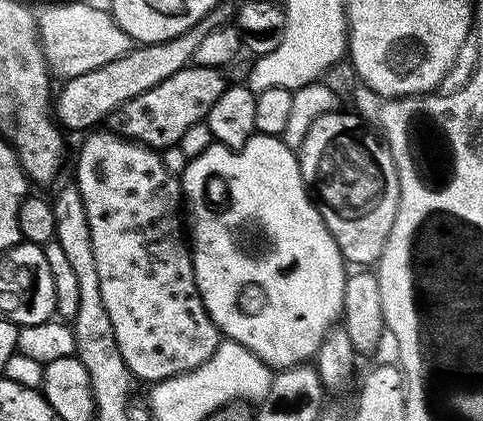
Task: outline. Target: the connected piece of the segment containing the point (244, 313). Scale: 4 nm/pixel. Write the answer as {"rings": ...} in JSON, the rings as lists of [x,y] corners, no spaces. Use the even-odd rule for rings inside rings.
{"rings":[[[255,134],[243,148],[235,150],[215,142],[208,146],[208,150],[204,150],[204,154],[189,157],[185,163],[186,169],[180,172],[180,179],[185,211],[188,216],[190,212],[194,219],[192,255],[196,286],[200,290],[200,298],[208,310],[210,321],[218,327],[219,333],[225,339],[240,342],[240,346],[252,350],[252,354],[256,354],[256,358],[263,360],[271,370],[294,368],[297,364],[313,361],[326,335],[339,323],[344,306],[344,282],[348,275],[348,264],[343,260],[328,226],[324,226],[316,206],[310,200],[310,193],[306,191],[306,183],[300,174],[296,152],[279,137]]]}

